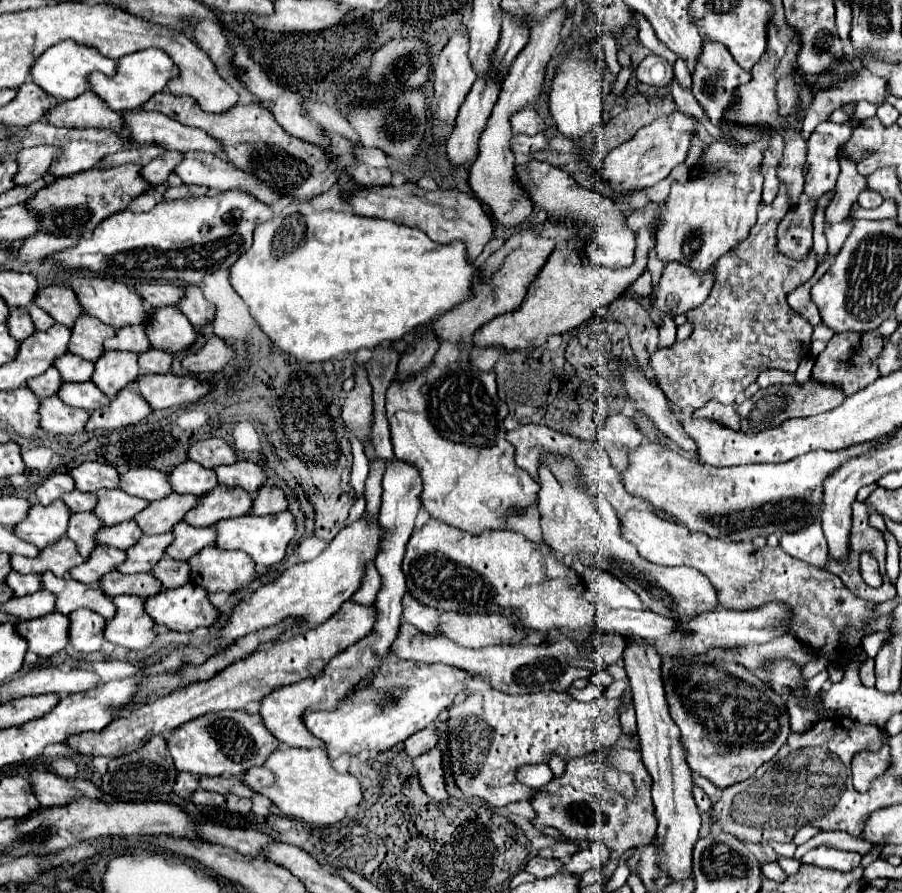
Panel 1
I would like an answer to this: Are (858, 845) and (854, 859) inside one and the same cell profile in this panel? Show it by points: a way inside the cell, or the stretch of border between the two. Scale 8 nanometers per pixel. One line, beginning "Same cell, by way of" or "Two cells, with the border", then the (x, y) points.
Two cells, with the border (801, 860), (809, 851), (816, 849), (819, 845), (830, 845), (843, 851), (854, 851), (862, 856)

